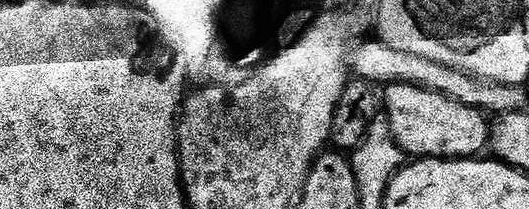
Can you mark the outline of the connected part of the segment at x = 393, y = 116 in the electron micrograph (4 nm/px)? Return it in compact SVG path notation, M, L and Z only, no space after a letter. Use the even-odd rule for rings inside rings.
M404 82L388 85L386 90L381 98L382 105L385 107L385 117L391 125L395 143L401 147L404 155L415 160L421 158L449 158L454 160L456 158L474 158L482 155L482 150L488 149L491 127L488 115L484 111L474 110L471 106L448 98L446 94L438 94L432 90L426 90L420 86L410 86Z

